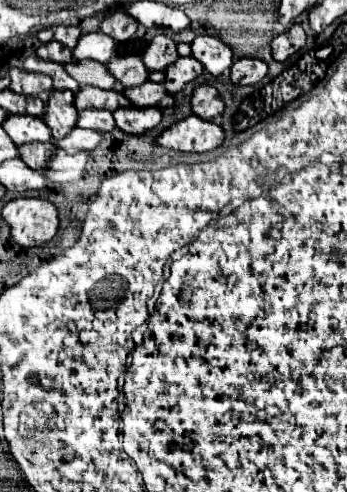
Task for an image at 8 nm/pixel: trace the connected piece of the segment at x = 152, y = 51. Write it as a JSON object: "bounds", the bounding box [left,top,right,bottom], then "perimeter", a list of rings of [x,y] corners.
{"bounds":[142,35,178,71],"perimeter":[[[156,35],[148,43],[148,47],[142,55],[142,63],[146,63],[146,67],[150,67],[150,71],[164,71],[176,59],[178,59],[176,43],[166,35]]]}

